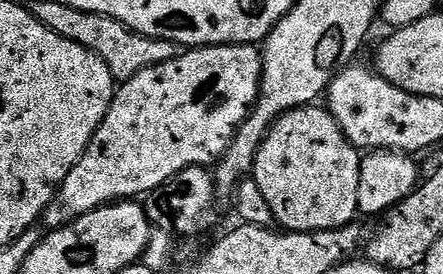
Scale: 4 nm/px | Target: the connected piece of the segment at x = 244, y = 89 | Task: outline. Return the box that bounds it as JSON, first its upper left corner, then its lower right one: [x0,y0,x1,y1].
[44,45,262,229]

